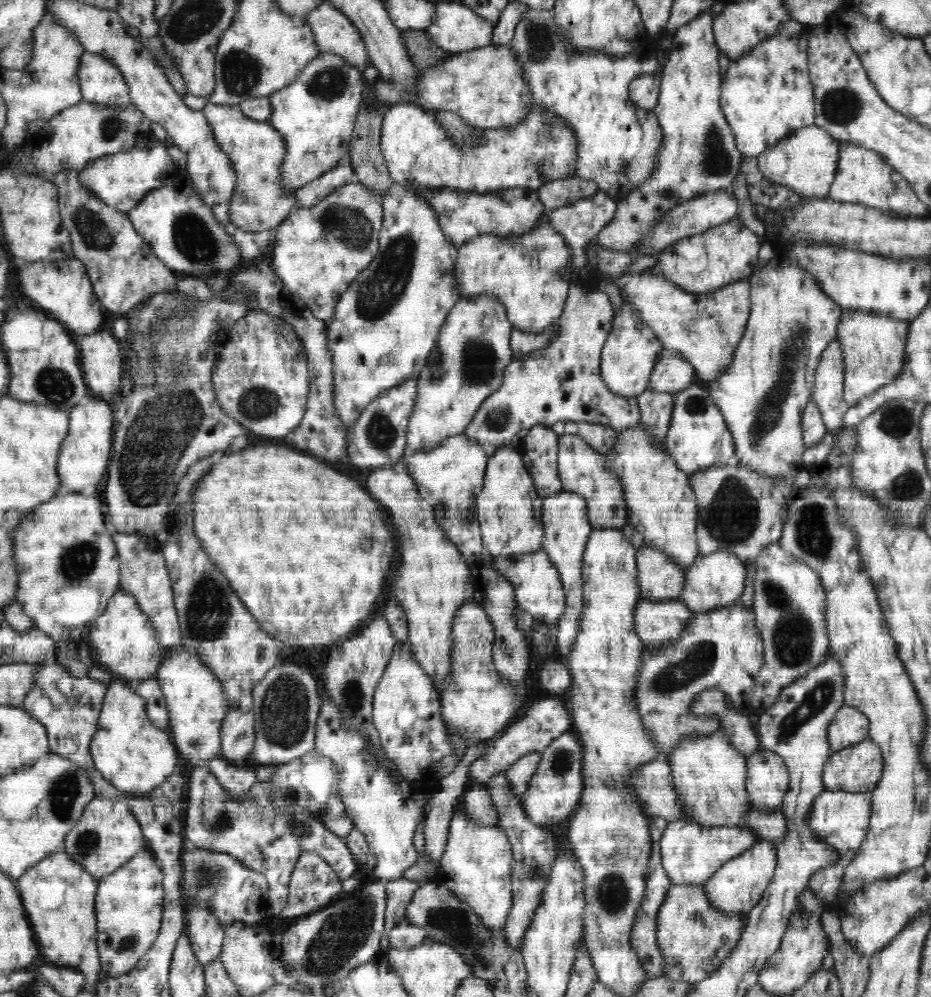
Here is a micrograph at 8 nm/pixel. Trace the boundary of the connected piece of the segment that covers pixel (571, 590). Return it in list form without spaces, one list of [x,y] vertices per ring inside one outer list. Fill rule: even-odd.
[[[562,490],[560,494],[552,494],[544,498],[541,519],[544,523],[543,551],[550,557],[552,564],[558,569],[566,597],[566,608],[558,622],[557,648],[565,658],[572,650],[578,636],[583,601],[583,554],[593,526],[589,521],[586,500],[576,492]]]

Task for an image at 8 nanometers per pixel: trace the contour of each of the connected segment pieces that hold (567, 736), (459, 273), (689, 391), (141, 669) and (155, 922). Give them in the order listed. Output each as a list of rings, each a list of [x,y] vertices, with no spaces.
[[[574,729],[557,736],[541,752],[541,759],[528,782],[528,788],[521,797],[521,804],[528,819],[536,825],[555,827],[555,824],[566,820],[579,807],[584,790],[583,748]]]
[[[546,213],[540,216],[534,230],[518,236],[518,239],[499,238],[493,234],[472,237],[459,246],[455,262],[457,290],[461,298],[478,298],[492,293],[504,305],[508,320],[516,330],[534,334],[544,332],[560,318],[572,283],[572,272],[569,248],[565,245],[562,235],[549,225]]]
[[[691,385],[676,393],[672,408],[672,421],[664,440],[666,451],[676,461],[678,469],[685,473],[694,473],[726,465],[734,461],[734,439],[727,428],[724,415],[709,396],[709,390]]]
[[[119,588],[108,601],[106,610],[93,621],[92,628],[90,628],[89,642],[92,645],[92,649],[96,651],[95,658],[98,657],[98,662],[104,664],[110,672],[114,672],[115,678],[126,678],[126,682],[137,683],[142,681],[142,678],[150,678],[158,666],[162,664],[162,650],[160,650],[160,644],[158,644],[158,636],[152,621],[148,618],[148,615],[142,612],[142,609],[138,608],[136,597],[132,596],[132,593],[124,591]]]
[[[145,846],[116,872],[102,877],[96,894],[98,957],[103,980],[128,974],[152,946],[164,913],[162,863]]]

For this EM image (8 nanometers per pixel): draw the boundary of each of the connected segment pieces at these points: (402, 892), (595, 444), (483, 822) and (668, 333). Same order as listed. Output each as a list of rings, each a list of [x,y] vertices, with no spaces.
[[[431,880],[424,883],[414,881],[397,881],[386,884],[386,924],[385,930],[391,930],[405,920],[406,908],[410,899],[418,888],[426,886]]]
[[[558,420],[553,425],[552,430],[558,436],[564,436],[564,434],[580,436],[603,456],[606,456],[615,447],[618,438],[618,432],[609,427],[589,424],[588,422]]]
[[[474,785],[463,796],[463,809],[468,818],[480,826],[498,826],[498,814],[488,789],[483,785]]]
[[[594,243],[586,246],[586,261],[588,261],[588,276],[582,278],[578,284],[592,291],[598,291],[599,282],[603,279],[613,281],[620,290],[622,300],[630,303],[632,309],[638,313],[641,322],[650,325],[650,329],[656,333],[662,348],[670,351],[680,351],[684,360],[688,360],[696,370],[696,377],[700,381],[714,381],[733,364],[734,350],[740,344],[740,338],[744,336],[751,308],[751,286],[748,281],[738,281],[727,284],[722,288],[709,293],[689,293],[682,290],[677,284],[670,282],[663,273],[656,269],[646,269],[638,274],[620,274],[616,278],[609,278],[599,271],[597,258],[594,254]]]

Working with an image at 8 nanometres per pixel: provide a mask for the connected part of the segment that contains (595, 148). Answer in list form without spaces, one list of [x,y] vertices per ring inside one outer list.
[[[528,8],[528,11],[514,31],[510,47],[516,53],[516,59],[524,67],[535,106],[561,118],[565,125],[572,129],[578,153],[575,174],[586,180],[593,180],[600,191],[615,200],[626,198],[626,194],[630,194],[638,184],[646,182],[652,176],[664,140],[662,127],[656,116],[652,112],[640,111],[628,97],[628,86],[635,77],[645,74],[660,75],[663,68],[660,68],[660,62],[656,60],[657,56],[655,58],[646,56],[642,50],[636,50],[636,58],[627,54],[608,56],[597,52],[574,50],[561,35],[562,29],[556,25],[553,10]]]

